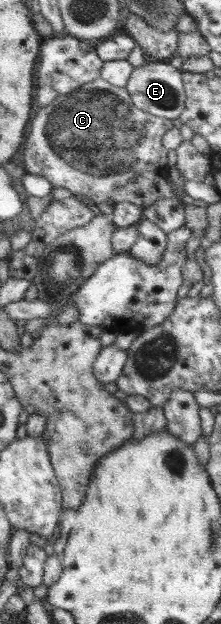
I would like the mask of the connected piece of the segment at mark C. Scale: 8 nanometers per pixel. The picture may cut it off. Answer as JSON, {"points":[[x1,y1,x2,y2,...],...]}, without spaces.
{"points":[[126,60,104,62,100,78,83,84,66,95,59,95,51,104,39,108,35,120,25,134,23,168,26,173,35,173,49,180,53,187,67,188,74,196,82,195,95,204,103,202,130,202,142,210,151,206,159,198,175,197,170,184,168,150,162,144,167,130,173,128,169,119,159,118,139,110,131,102,125,89,134,67]]}

